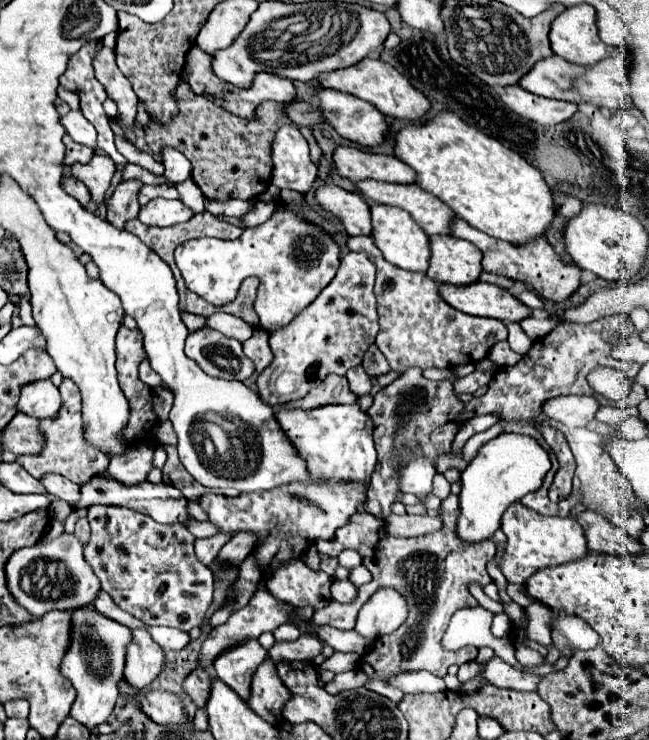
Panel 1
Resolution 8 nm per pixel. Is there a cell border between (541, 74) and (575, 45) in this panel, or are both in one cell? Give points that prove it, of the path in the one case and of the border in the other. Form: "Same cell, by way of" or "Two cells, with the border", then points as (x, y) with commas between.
Two cells, with the border (554, 55), (561, 56), (563, 60), (581, 66), (594, 66), (605, 58)

